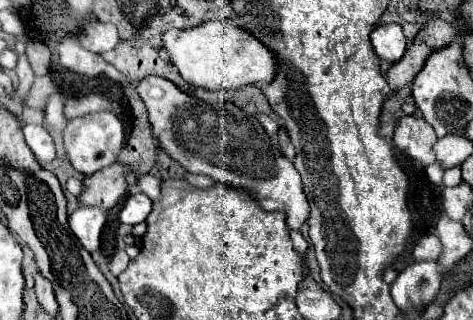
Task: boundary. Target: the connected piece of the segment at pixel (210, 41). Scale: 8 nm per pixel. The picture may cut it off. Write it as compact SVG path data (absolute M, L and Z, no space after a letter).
M206 21L188 29L168 29L162 41L170 63L176 65L182 79L194 87L212 91L240 89L242 85L270 83L276 75L276 59L270 49L230 21Z

